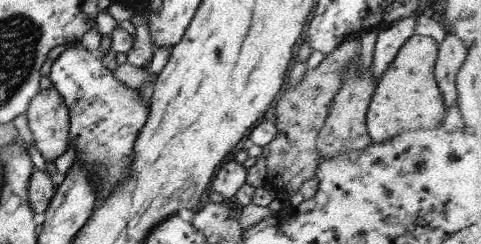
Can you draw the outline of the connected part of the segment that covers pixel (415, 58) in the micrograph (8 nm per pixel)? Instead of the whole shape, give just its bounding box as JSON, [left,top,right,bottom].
[366,33,447,143]

